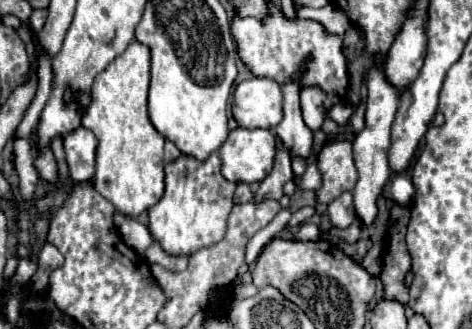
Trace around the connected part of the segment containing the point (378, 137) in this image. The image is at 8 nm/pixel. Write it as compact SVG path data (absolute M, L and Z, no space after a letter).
M371 70L367 76L367 112L365 112L365 128L359 132L359 136L353 142L353 158L359 172L359 180L353 188L353 206L357 216L365 226L371 226L377 216L377 196L381 194L385 182L391 178L391 166L389 166L389 148L391 148L391 126L397 114L399 106L399 92L385 82L383 72Z

